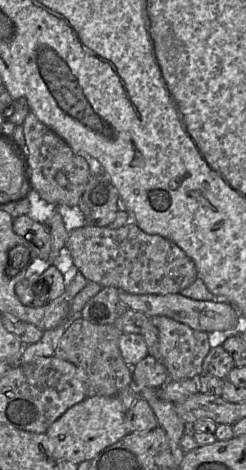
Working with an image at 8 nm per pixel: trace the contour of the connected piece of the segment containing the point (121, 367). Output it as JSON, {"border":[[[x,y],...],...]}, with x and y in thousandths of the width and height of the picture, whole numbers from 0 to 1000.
{"border":[[[309,677],[264,702],[224,745],[232,760],[333,783],[358,806],[354,845],[480,838],[541,817],[541,785],[500,766],[484,743],[484,717],[500,706],[463,691],[407,691]]]}

